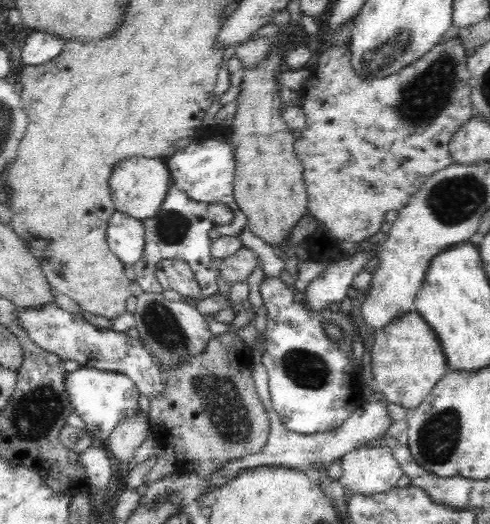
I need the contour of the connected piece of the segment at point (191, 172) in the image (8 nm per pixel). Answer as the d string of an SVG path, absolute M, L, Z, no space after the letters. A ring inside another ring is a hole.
M198 129L200 139L192 141L183 150L178 150L168 159L167 170L171 173L172 185L181 190L188 198L208 204L222 204L230 210L236 210L233 199L233 179L235 175L234 141L216 139L220 133ZM206 135L206 139L204 139Z

